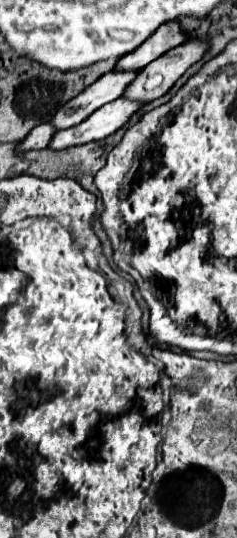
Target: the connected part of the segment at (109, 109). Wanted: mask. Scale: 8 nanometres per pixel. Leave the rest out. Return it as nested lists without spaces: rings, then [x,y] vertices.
[[[116,99],[110,101],[108,105],[96,109],[88,119],[84,119],[82,123],[70,127],[70,129],[60,129],[52,135],[50,139],[50,149],[54,151],[62,151],[68,147],[76,147],[76,145],[84,145],[90,141],[102,141],[108,135],[112,135],[114,131],[118,131],[134,111],[140,109],[142,103],[136,101],[128,101],[128,99]]]

